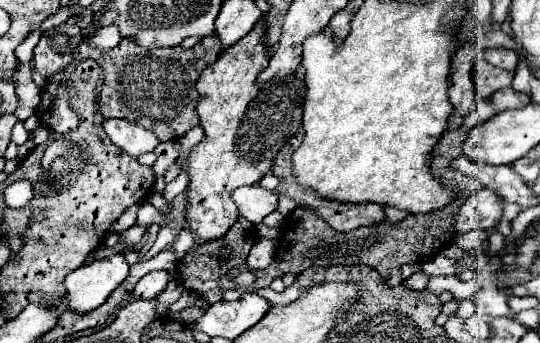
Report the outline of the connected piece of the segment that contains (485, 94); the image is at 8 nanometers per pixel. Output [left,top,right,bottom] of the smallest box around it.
[474,57,514,99]

